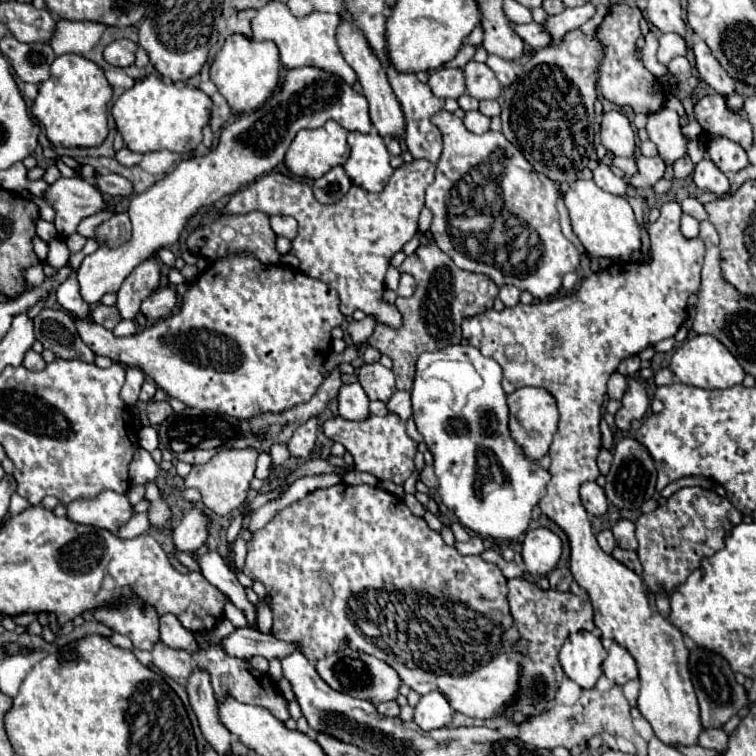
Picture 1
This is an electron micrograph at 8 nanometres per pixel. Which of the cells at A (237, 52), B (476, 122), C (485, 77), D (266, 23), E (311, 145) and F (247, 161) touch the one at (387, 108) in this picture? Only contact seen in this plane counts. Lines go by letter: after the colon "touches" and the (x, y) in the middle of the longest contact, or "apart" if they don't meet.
A: apart
B: apart
C: apart
D: touches (342, 53)
E: apart
F: touches (368, 109)

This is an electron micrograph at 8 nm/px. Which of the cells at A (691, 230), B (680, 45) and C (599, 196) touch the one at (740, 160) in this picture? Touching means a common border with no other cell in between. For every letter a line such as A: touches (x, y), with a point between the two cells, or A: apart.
A: apart
B: apart
C: apart

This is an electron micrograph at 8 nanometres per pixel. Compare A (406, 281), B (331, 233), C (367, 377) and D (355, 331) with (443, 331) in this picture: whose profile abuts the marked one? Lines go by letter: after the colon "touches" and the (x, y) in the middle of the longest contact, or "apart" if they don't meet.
A: touches (415, 285)
B: touches (390, 325)
C: touches (393, 378)
D: touches (372, 332)

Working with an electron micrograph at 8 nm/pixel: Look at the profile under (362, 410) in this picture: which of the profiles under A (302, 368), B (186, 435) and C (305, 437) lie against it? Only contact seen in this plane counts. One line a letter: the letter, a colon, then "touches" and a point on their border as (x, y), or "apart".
A: apart
B: touches (338, 393)
C: apart

